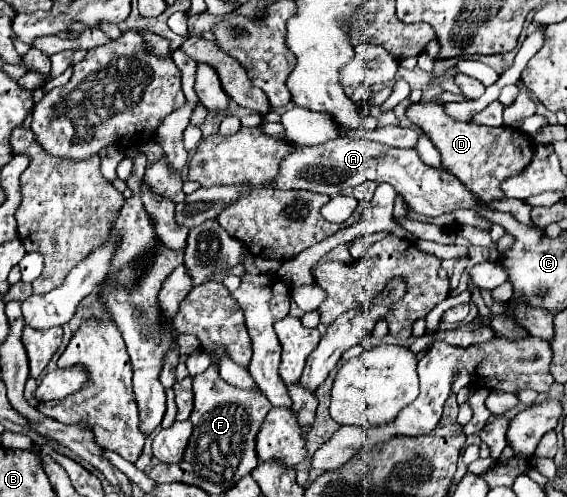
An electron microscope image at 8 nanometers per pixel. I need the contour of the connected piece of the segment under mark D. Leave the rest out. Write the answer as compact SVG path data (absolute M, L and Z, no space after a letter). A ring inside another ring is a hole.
M421 101L407 109L407 117L417 123L433 141L437 151L441 153L441 163L445 169L449 169L455 177L459 177L479 199L491 203L503 199L501 183L503 179L509 179L511 175L519 175L527 163L531 163L535 153L533 139L511 127L485 127L475 125L471 121L455 121L449 115L445 115L443 105L437 101Z

